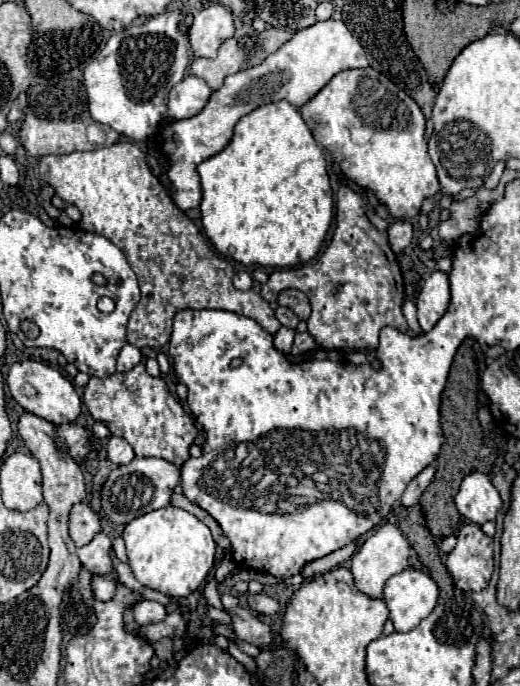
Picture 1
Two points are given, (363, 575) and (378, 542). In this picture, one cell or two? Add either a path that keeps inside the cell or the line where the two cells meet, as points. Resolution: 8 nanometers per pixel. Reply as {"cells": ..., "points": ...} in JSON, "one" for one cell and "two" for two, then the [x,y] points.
{"cells":"one","points":[[372,560]]}

